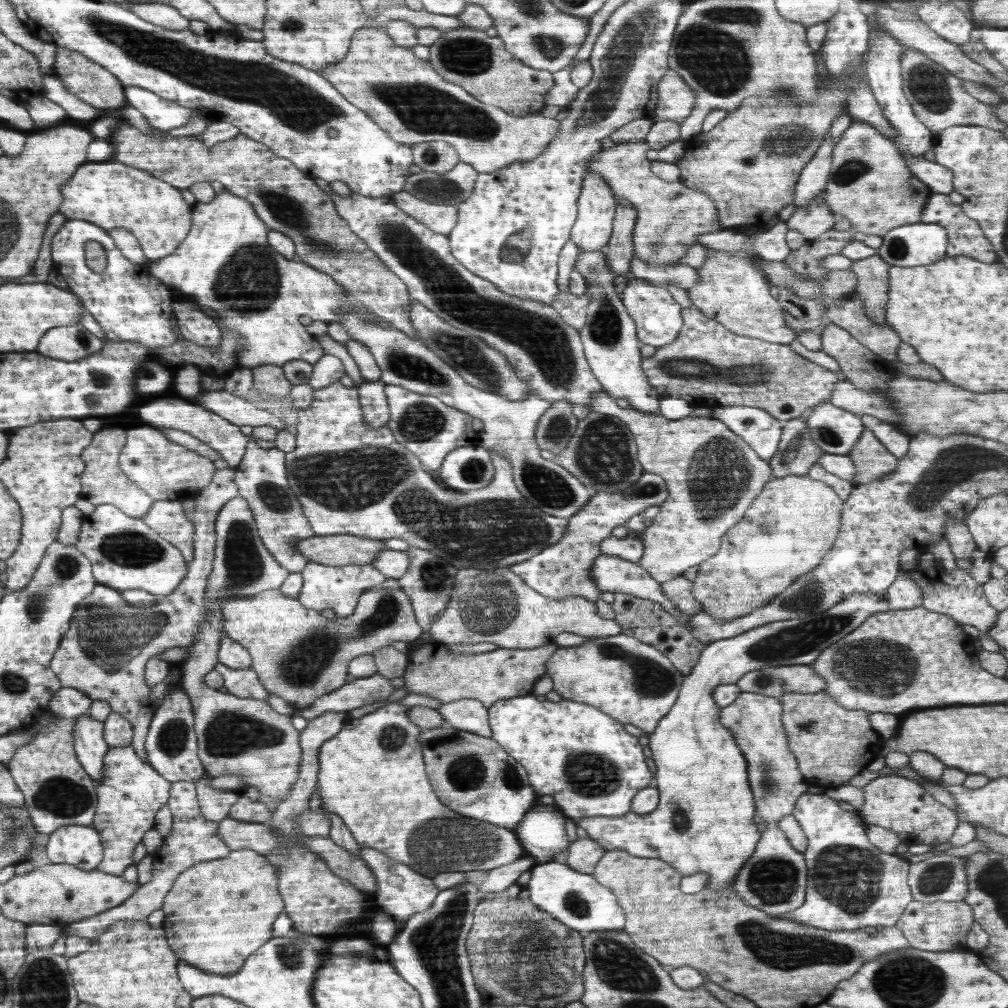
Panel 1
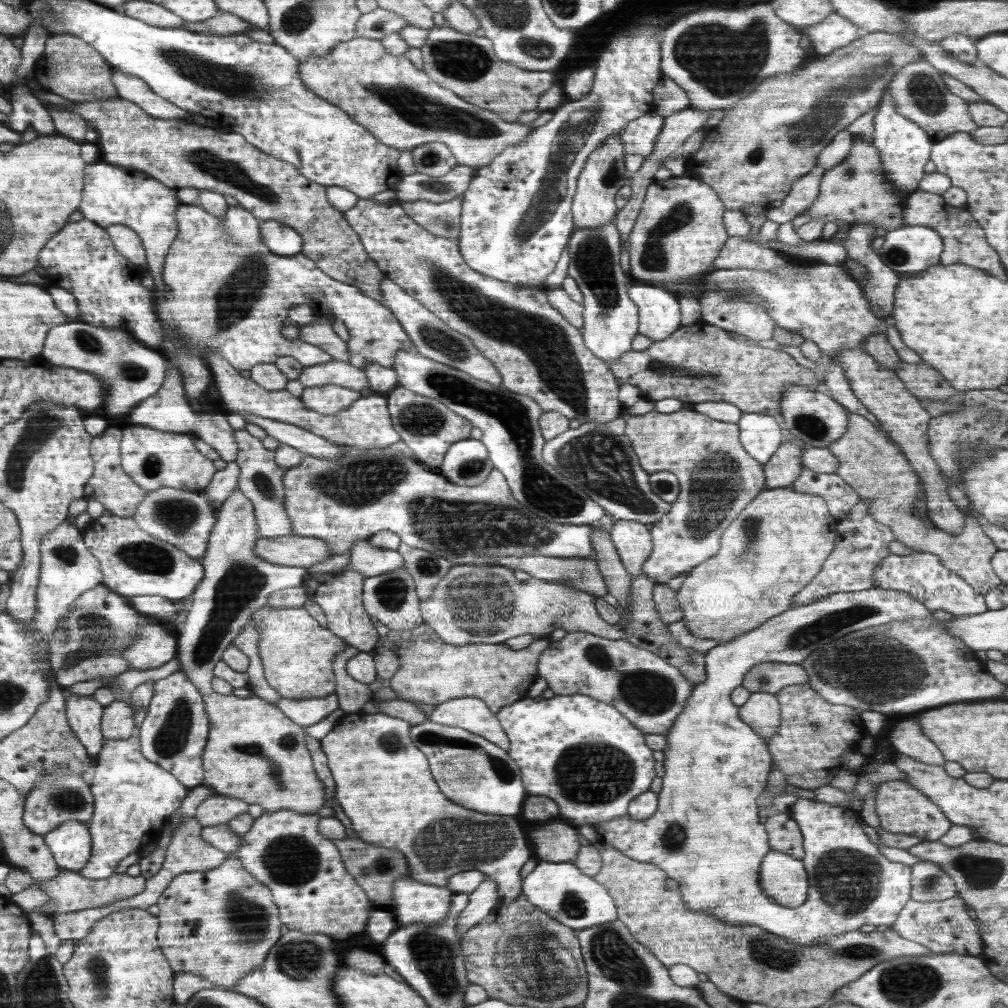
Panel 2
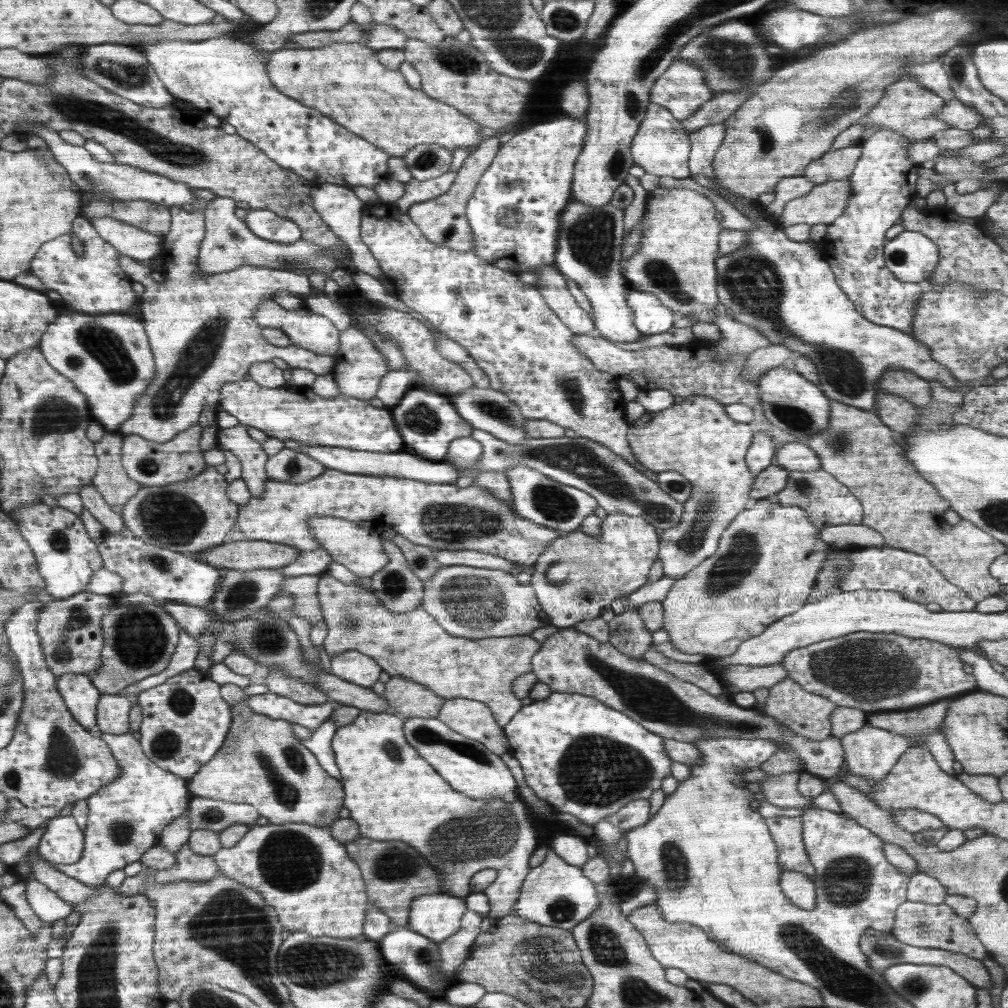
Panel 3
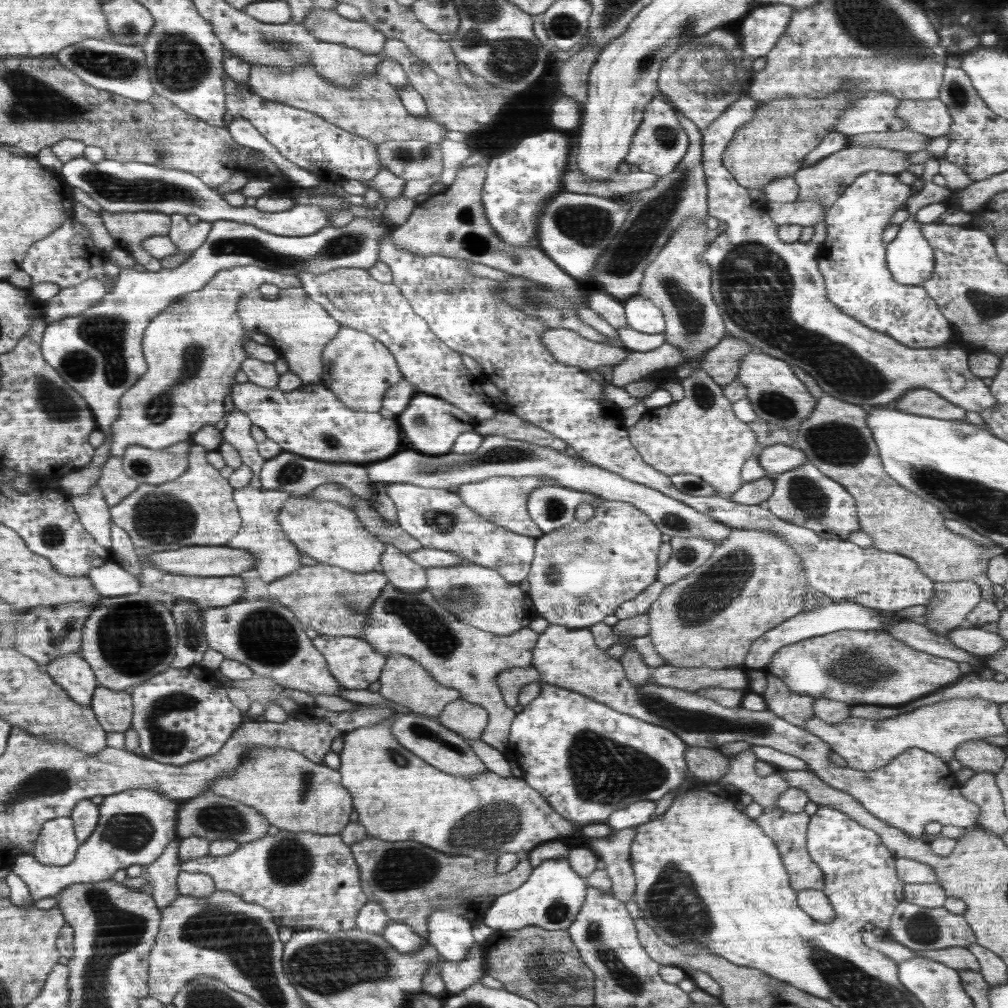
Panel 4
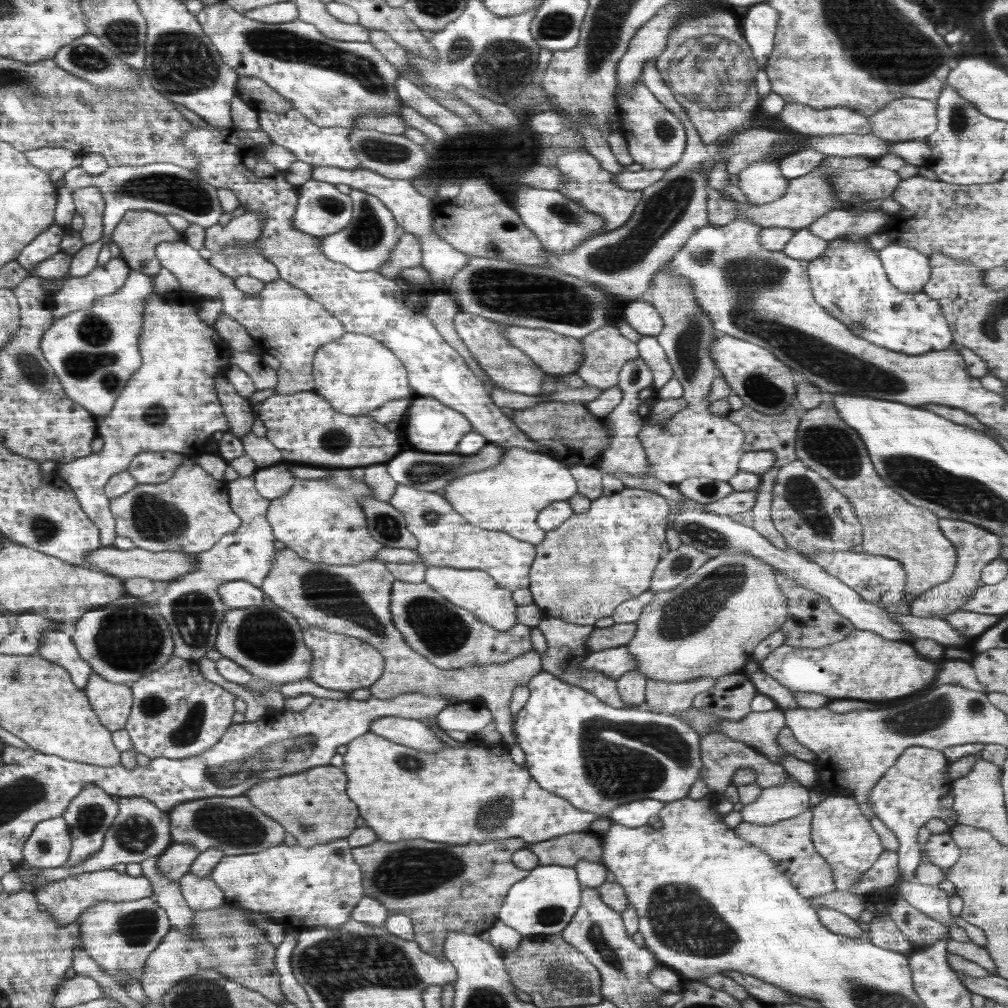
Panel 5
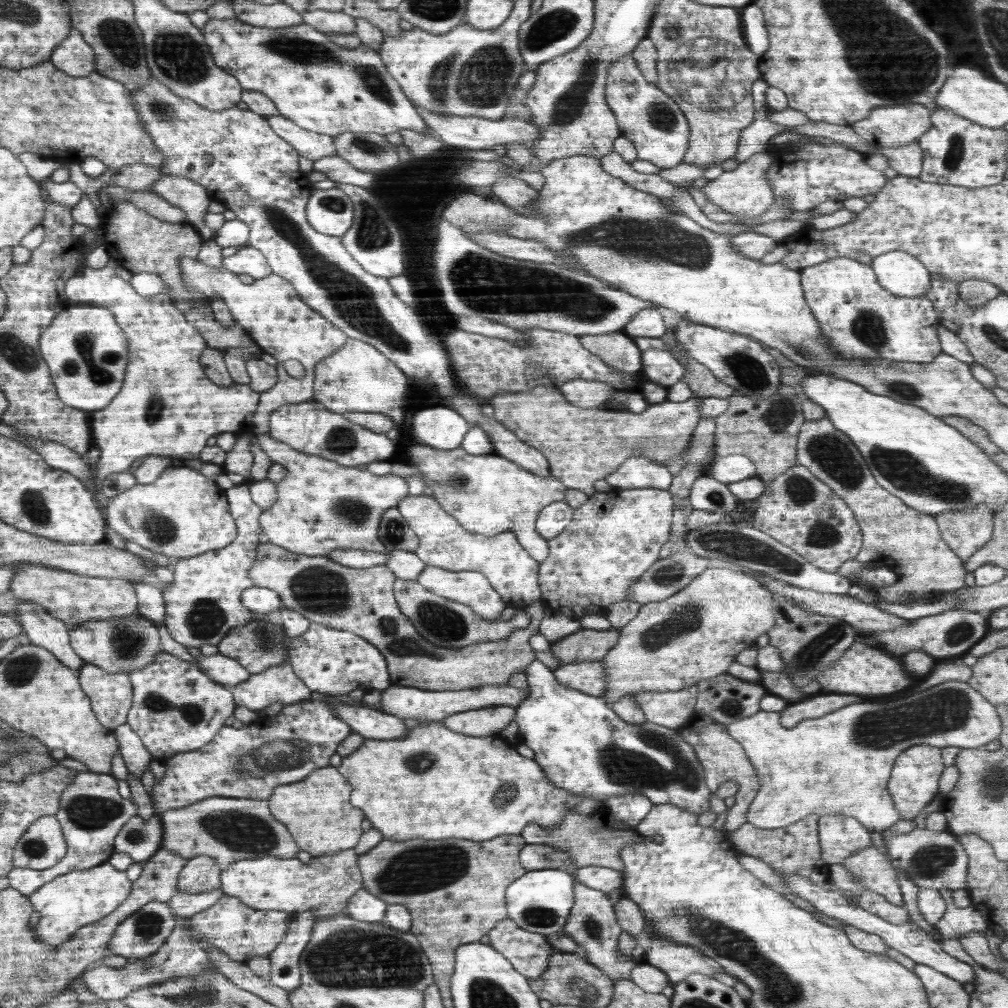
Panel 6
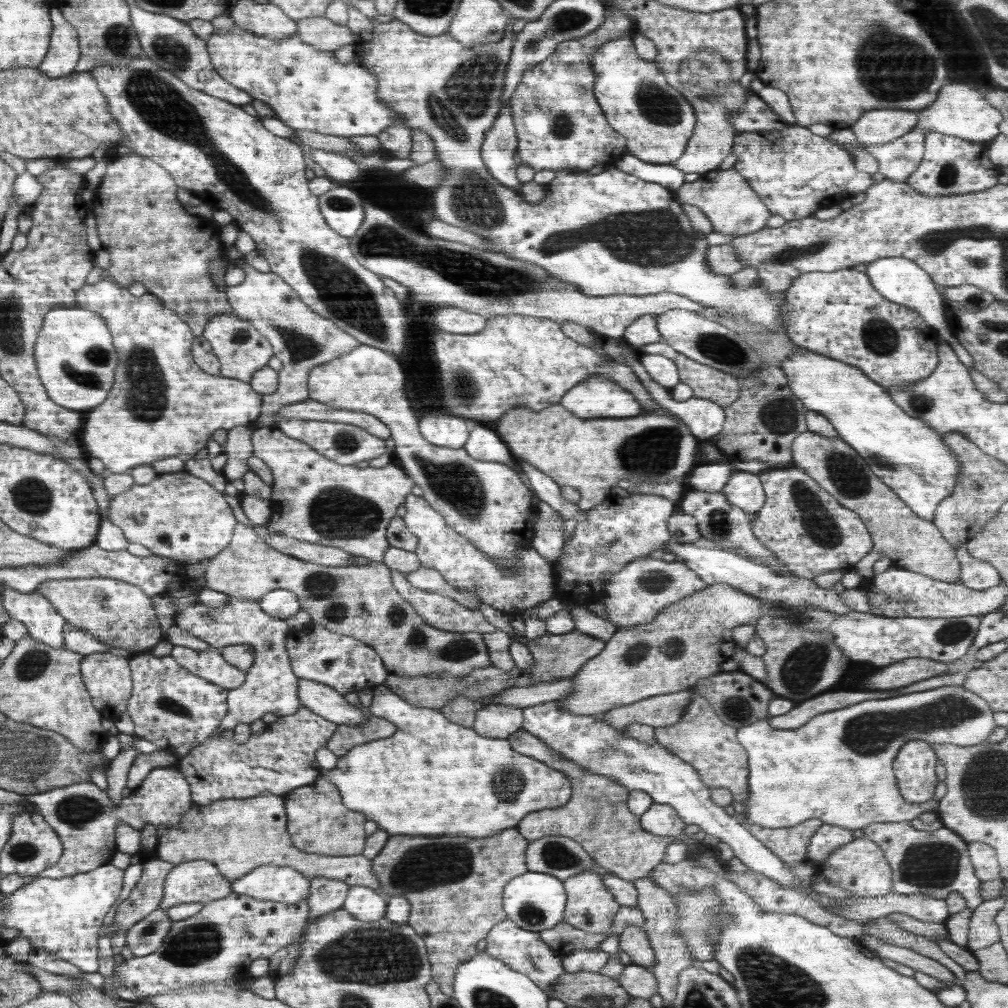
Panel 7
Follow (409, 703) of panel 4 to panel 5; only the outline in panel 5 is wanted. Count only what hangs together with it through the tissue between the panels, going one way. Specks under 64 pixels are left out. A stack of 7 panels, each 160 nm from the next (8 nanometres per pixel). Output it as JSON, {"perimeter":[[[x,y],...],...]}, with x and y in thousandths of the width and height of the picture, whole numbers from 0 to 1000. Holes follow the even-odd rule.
{"perimeter":[[[284,544],[275,547],[271,564],[258,583],[274,601],[289,607],[295,614],[299,613],[323,627],[355,632],[378,647],[382,662],[379,671],[366,682],[369,691],[383,694],[393,692],[396,688],[416,687],[426,690],[453,690],[458,697],[478,691],[482,702],[492,713],[491,722],[505,735],[510,715],[506,704],[509,683],[524,679],[530,670],[538,666],[536,649],[527,645],[499,658],[438,665],[411,647],[390,620],[386,601],[391,576],[391,570],[377,556],[345,562],[310,559]]]}

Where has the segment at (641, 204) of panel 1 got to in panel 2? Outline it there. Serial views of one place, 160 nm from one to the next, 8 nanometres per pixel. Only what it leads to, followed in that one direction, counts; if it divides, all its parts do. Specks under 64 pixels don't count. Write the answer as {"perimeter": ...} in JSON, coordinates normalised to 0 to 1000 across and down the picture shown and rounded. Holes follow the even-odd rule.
{"perimeter":[[[688,174],[649,178],[642,185],[636,209],[624,234],[626,269],[623,274],[627,279],[639,279],[643,283],[663,288],[673,297],[696,294],[701,287],[697,283],[697,276],[709,270],[707,258],[723,235],[716,220],[718,209],[717,200],[708,188]]]}

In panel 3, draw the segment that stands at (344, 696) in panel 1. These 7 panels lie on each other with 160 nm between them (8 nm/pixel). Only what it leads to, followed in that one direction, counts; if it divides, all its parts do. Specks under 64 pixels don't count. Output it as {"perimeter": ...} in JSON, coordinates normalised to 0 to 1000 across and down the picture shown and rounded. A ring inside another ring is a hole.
{"perimeter":[[[265,686],[244,693],[246,700],[256,708],[280,713],[312,725],[332,705],[334,699],[325,694],[318,699],[298,698],[292,693]]]}

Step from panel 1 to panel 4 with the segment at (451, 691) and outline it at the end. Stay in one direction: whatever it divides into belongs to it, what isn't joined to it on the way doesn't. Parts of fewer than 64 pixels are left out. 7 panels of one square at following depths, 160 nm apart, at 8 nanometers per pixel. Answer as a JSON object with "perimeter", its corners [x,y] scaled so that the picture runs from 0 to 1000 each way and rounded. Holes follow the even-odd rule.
{"perimeter":[[[384,579],[366,603],[364,618],[356,633],[375,649],[400,649],[416,657],[425,669],[438,681],[455,685],[456,690],[481,702],[485,715],[477,734],[496,745],[504,745],[505,724],[513,703],[503,701],[494,681],[493,671],[506,663],[527,661],[529,643],[535,629],[525,621],[502,631],[480,627],[454,615],[436,599],[424,585],[415,589],[401,587]]]}

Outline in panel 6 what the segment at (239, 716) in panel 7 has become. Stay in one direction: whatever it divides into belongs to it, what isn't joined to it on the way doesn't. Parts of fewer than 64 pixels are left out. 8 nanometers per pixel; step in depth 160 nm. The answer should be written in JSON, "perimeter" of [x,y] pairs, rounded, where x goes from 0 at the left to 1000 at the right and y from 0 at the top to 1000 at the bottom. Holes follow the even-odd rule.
{"perimeter":[[[246,478],[232,481],[224,490],[227,491],[227,506],[231,507],[235,519],[235,532],[230,540],[196,553],[175,556],[173,562],[169,562],[173,575],[161,582],[164,621],[169,631],[184,642],[216,641],[236,620],[247,621],[254,613],[254,609],[239,598],[239,587],[251,580],[247,567],[255,557],[256,534],[261,530],[258,512],[262,506],[251,497]],[[283,655],[278,661],[270,661],[258,669],[249,669],[246,675],[230,682],[236,700],[260,705],[272,696],[292,699],[308,694],[308,682],[296,673],[291,660]]]}

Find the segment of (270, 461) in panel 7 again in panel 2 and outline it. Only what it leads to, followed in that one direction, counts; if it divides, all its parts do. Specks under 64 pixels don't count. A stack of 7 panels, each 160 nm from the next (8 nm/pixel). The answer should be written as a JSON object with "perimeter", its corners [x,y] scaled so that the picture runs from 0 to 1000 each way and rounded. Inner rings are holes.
{"perimeter":[[[365,535],[354,536],[346,545],[347,559],[362,573],[375,571],[402,562],[399,552],[394,546],[377,545],[365,539]]]}

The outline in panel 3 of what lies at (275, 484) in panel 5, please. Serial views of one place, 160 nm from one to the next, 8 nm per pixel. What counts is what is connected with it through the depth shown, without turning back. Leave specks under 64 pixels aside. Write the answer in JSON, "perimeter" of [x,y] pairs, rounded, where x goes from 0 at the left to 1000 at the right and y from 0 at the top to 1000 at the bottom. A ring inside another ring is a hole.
{"perimeter":[[[282,443],[278,448],[267,452],[263,465],[267,474],[274,478],[300,480],[313,474],[325,464],[301,448]]]}

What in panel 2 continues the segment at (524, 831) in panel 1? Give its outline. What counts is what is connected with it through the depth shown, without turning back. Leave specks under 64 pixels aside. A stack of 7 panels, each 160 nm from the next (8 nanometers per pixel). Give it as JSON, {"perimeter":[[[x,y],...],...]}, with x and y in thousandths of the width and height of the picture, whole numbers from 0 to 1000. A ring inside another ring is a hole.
{"perimeter":[[[546,813],[535,815],[523,830],[535,854],[566,855],[577,839],[570,819]]]}

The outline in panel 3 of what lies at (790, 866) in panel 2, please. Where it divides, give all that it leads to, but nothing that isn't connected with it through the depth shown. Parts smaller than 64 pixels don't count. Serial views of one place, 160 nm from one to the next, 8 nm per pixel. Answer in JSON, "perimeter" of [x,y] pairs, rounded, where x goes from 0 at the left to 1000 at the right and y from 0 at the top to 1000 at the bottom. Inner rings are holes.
{"perimeter":[[[776,862],[773,869],[776,886],[788,899],[804,903],[812,897],[811,879],[798,866]]]}

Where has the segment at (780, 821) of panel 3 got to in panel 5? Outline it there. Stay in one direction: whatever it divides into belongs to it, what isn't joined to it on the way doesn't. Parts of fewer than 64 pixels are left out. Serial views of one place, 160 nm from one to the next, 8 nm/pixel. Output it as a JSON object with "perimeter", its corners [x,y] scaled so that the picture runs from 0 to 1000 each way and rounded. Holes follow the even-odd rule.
{"perimeter":[[[803,802],[790,812],[772,815],[766,819],[750,819],[736,815],[728,822],[732,829],[764,849],[771,863],[777,865],[784,872],[785,879],[798,892],[815,889],[830,883],[823,858],[808,841],[805,832],[806,812],[806,804]]]}

